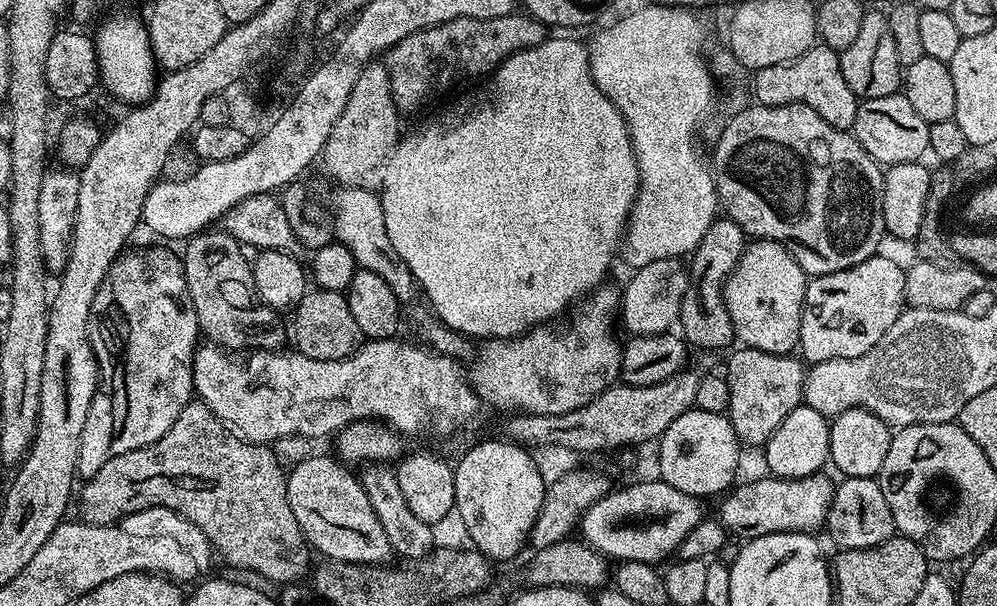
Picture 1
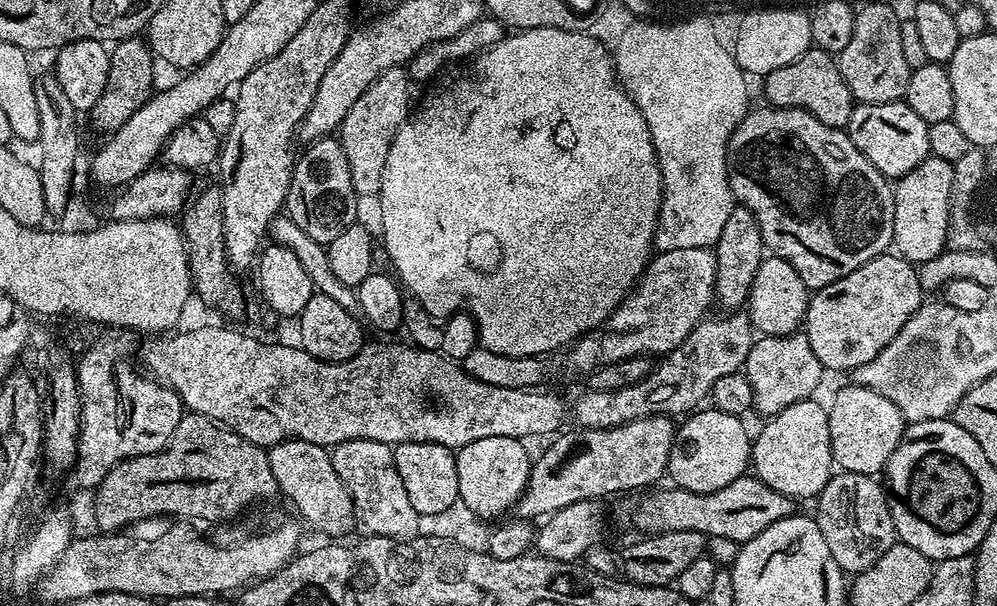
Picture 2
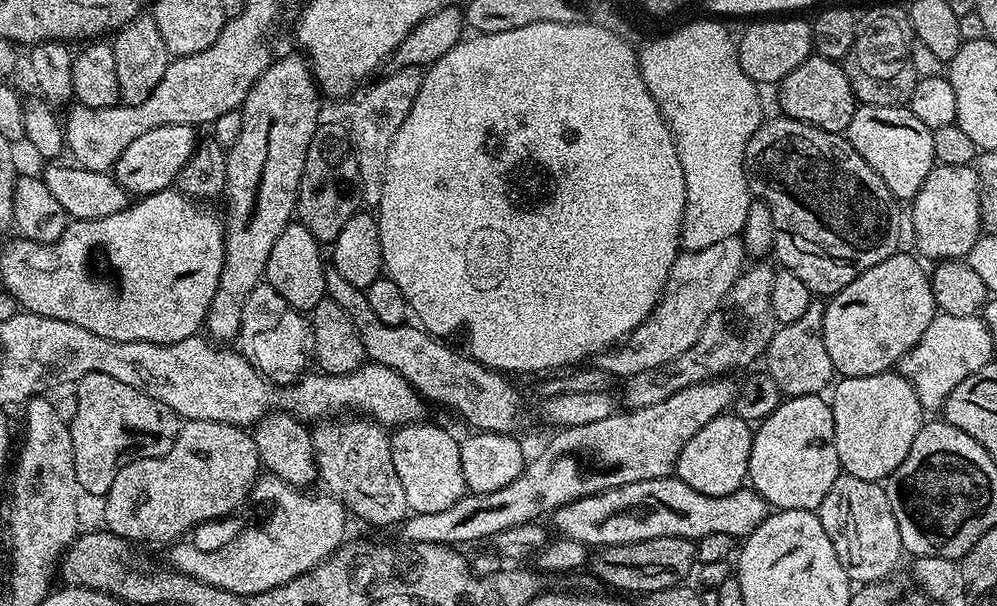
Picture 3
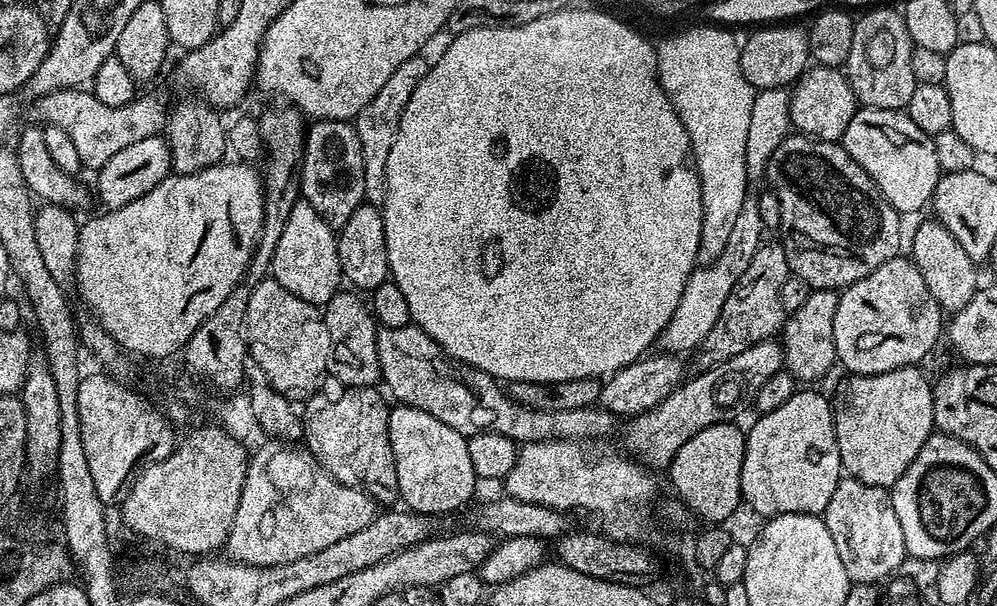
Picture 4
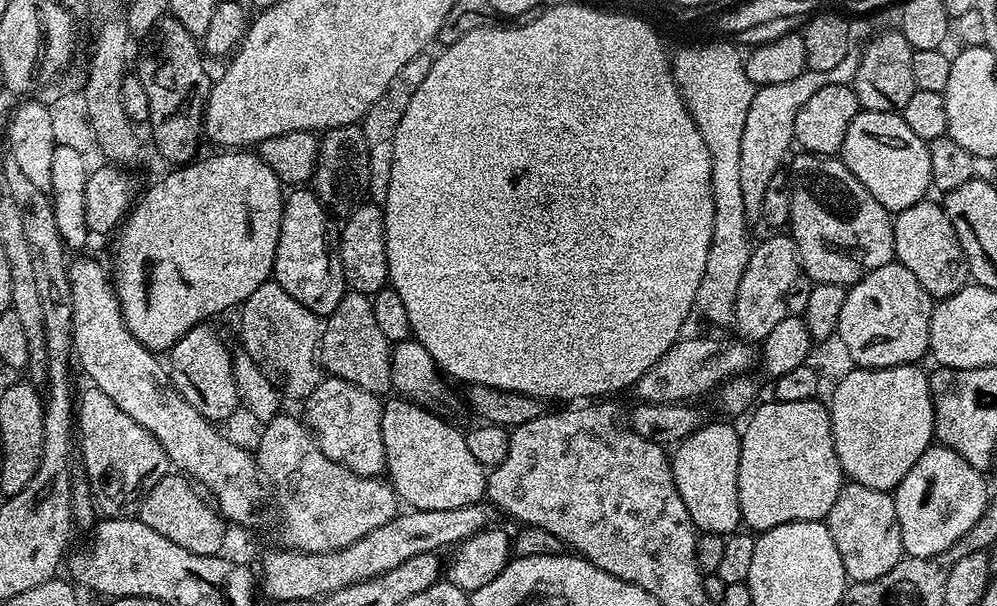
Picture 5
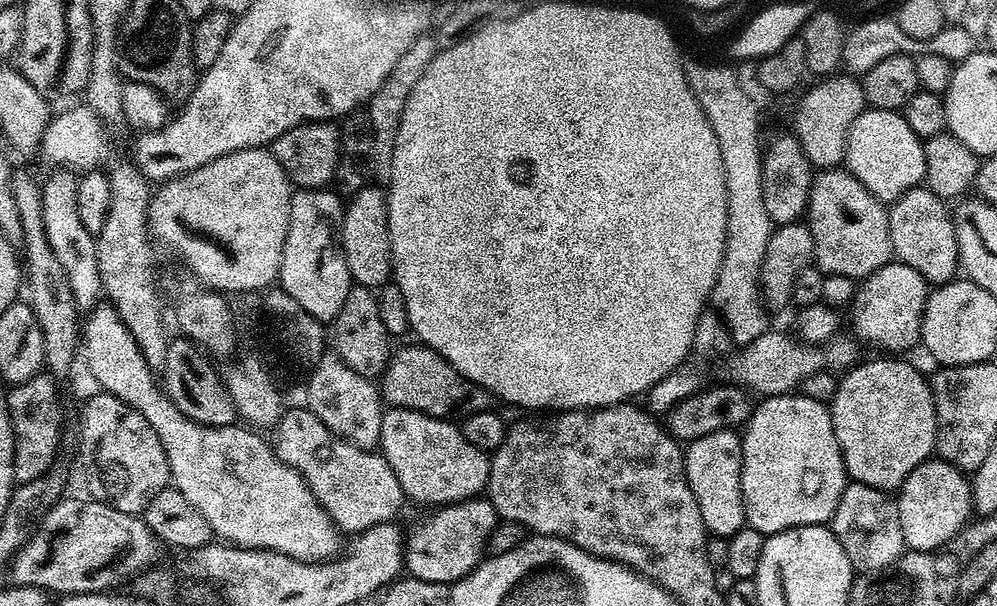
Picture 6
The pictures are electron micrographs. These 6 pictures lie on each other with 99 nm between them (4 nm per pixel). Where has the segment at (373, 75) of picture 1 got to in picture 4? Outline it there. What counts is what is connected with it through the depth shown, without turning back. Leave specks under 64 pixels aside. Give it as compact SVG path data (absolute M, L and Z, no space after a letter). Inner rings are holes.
M421 54L406 58L394 74L382 85L382 90L362 106L356 116L354 127L358 134L358 142L362 142L362 166L364 167L364 198L367 203L383 205L386 198L386 158L390 158L390 146L394 146L394 138L398 134L398 126L402 122L402 114L406 110L406 102L410 102L410 94L418 90L418 82L426 78L430 67L427 55Z

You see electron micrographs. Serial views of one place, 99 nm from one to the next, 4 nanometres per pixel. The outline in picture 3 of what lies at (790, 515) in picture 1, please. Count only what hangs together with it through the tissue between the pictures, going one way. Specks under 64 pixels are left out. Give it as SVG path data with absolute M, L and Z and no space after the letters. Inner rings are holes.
M673 474L583 496L556 509L550 520L565 540L603 546L646 542L650 538L686 538L693 542L700 542L703 536L747 538L769 515L770 505L751 487L725 496L707 496L690 490L686 482Z

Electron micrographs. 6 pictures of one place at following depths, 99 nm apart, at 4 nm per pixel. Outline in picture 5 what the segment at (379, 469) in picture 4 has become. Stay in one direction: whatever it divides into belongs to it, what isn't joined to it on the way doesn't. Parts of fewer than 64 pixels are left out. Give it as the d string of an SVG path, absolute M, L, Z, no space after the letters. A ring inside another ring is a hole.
M324 378L303 401L303 419L315 436L322 454L359 476L379 477L386 468L382 442L382 400L345 380Z

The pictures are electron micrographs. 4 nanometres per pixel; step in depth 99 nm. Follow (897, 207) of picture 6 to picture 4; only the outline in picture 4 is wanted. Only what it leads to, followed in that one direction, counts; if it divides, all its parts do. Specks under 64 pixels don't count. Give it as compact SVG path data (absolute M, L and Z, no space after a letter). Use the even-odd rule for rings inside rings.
M929 218L917 226L916 233L912 236L910 259L922 274L930 294L934 294L934 302L938 302L938 306L945 313L962 310L962 306L966 306L966 302L974 298L981 283L980 276L976 273L977 261L972 260L966 250L962 250L958 238L954 238L954 234L950 234L950 230L946 230L946 226L939 220Z

